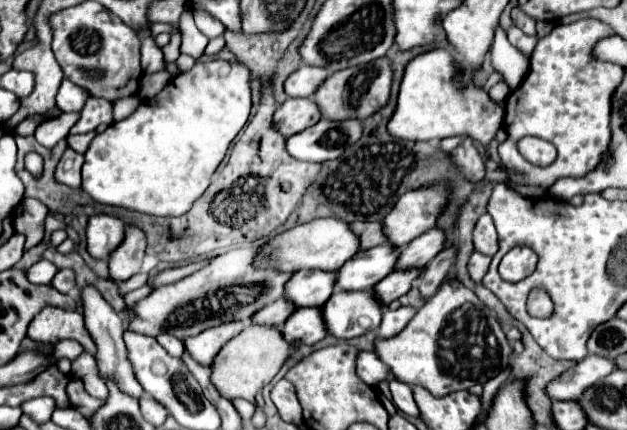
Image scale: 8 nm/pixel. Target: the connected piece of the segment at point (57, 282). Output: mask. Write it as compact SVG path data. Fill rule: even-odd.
M60 269L56 273L56 277L52 279L54 289L58 289L60 293L68 293L70 289L76 287L76 279L74 279L74 271L72 269Z

